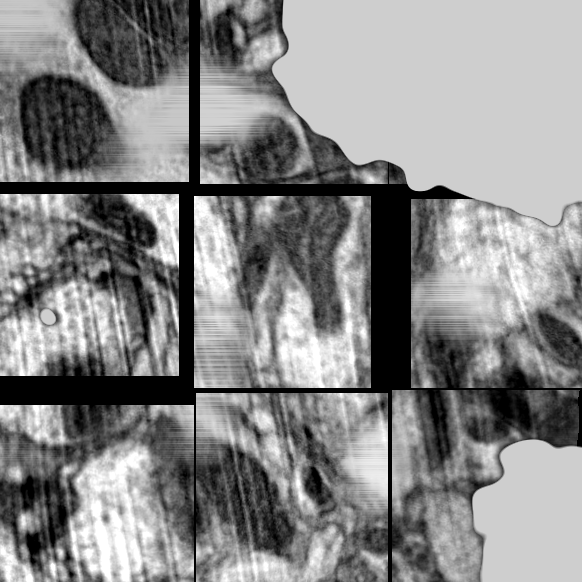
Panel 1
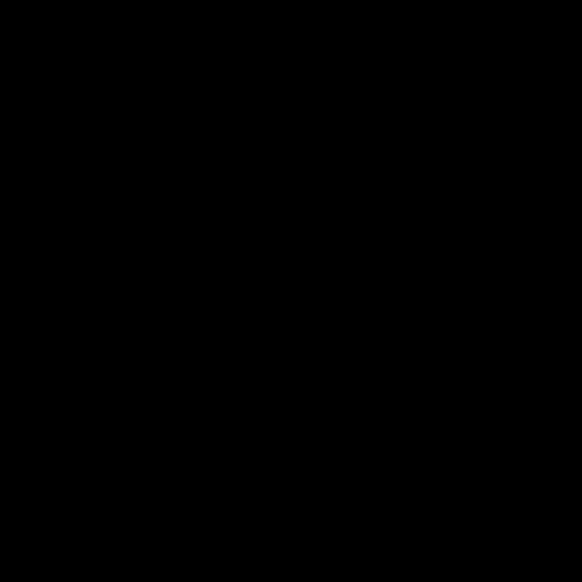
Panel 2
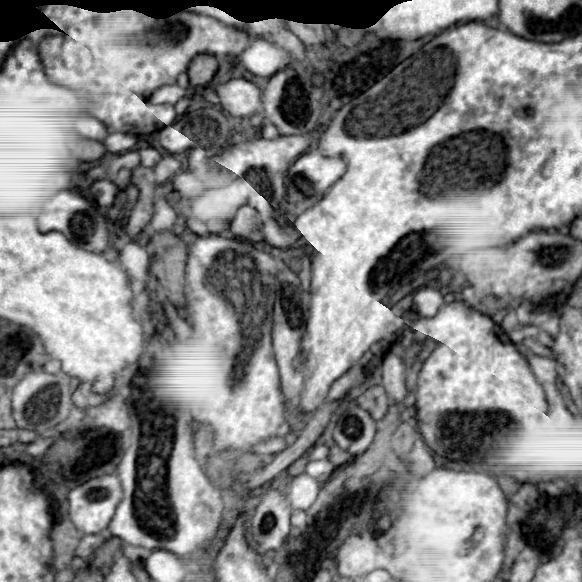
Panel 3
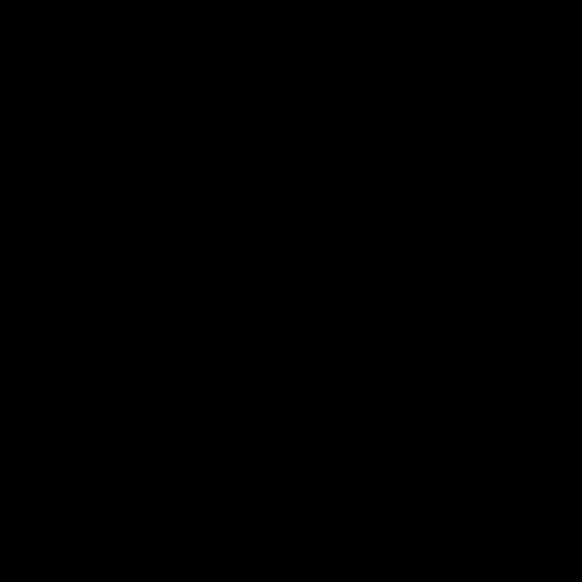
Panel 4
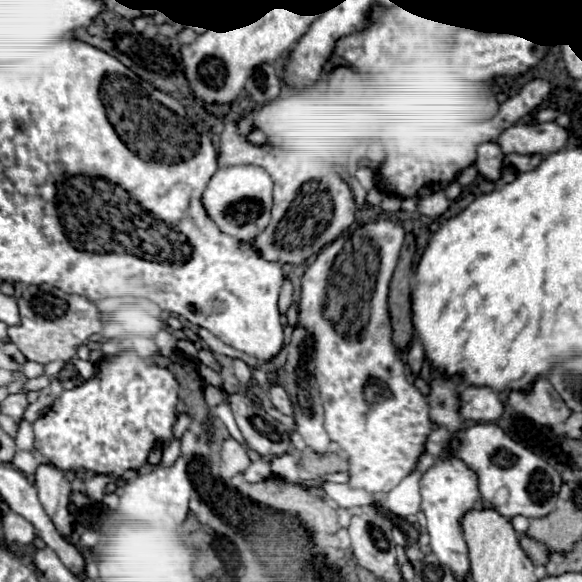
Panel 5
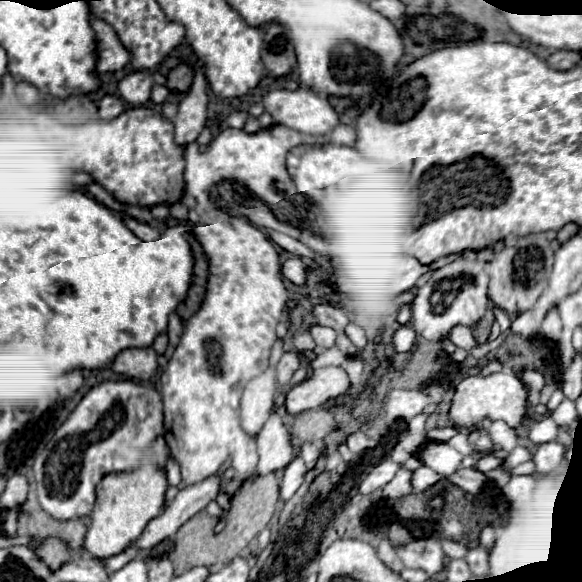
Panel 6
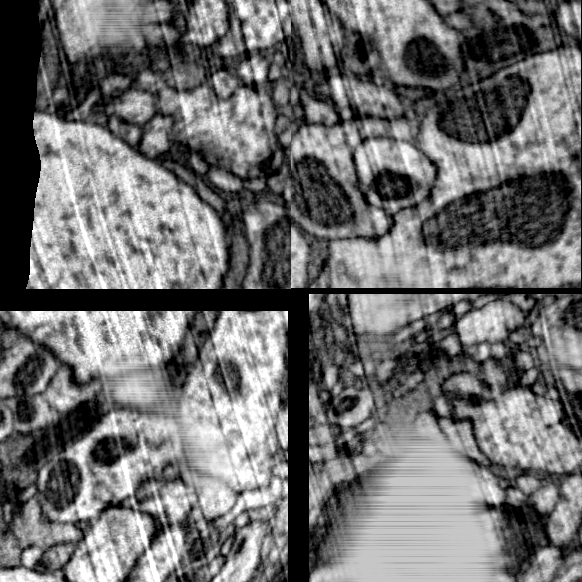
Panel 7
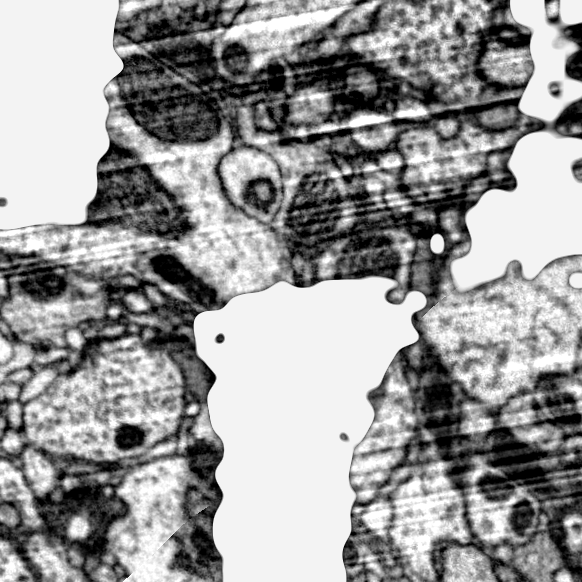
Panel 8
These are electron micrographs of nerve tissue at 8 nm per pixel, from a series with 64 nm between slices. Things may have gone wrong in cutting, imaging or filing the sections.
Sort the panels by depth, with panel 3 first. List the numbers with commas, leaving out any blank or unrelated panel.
3, 1, 8, 5, 7, 6

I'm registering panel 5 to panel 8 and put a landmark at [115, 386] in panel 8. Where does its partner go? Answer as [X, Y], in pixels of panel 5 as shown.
[118, 395]

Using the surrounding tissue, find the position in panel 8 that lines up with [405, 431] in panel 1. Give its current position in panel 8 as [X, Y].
[425, 491]

